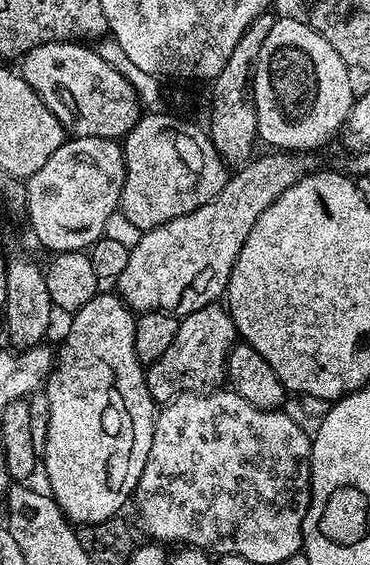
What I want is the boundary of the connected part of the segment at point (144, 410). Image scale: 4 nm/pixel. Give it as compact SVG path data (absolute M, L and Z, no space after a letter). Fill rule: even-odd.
M100 292L89 300L80 310L74 311L70 315L71 331L67 334L67 339L63 342L63 347L57 350L55 365L51 372L51 377L45 383L45 389L49 396L49 428L45 436L45 448L41 452L41 470L47 473L47 486L55 503L63 509L63 513L75 524L86 524L88 522L100 522L116 517L123 505L128 505L129 499L134 495L135 486L141 480L141 472L145 468L145 460L149 460L149 448L153 444L153 428L155 427L155 415L157 404L151 399L151 393L147 387L147 375L144 363L139 361L135 351L135 319L130 306L119 297L118 293Z

